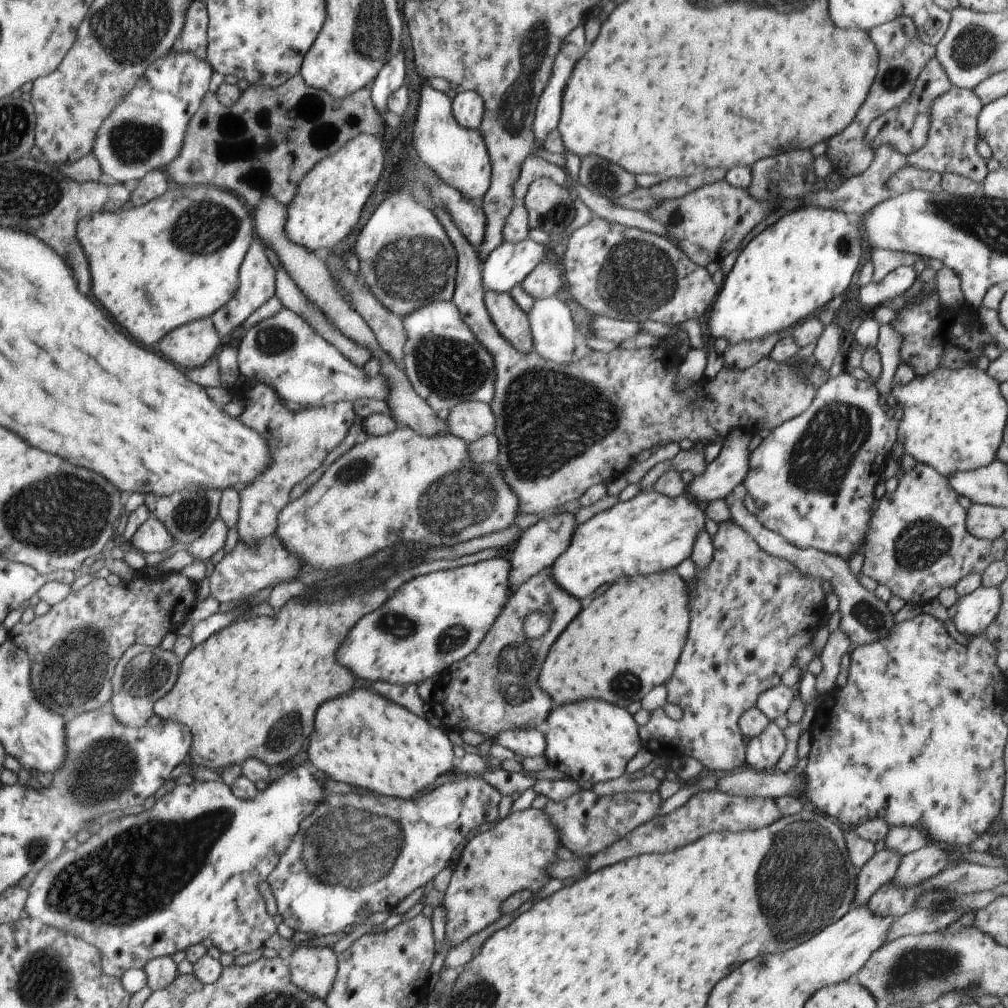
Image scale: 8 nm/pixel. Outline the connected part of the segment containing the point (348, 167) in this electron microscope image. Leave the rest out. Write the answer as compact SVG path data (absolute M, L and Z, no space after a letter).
M364 133L316 163L299 180L293 199L285 206L285 231L289 241L318 254L338 247L339 242L354 230L366 200L380 180L384 153L381 135Z

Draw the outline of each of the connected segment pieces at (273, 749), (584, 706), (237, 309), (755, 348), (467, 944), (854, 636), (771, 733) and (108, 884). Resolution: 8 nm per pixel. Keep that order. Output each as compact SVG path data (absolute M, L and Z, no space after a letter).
M373 587L331 603L292 597L274 616L251 617L230 623L195 646L181 662L176 686L153 706L155 716L178 720L194 733L193 762L210 770L221 771L232 764L257 758L268 764L280 764L300 752L314 728L314 712L330 698L352 691L354 674L336 660L336 652L351 628L389 598L382 587Z
M586 699L575 703L556 705L548 713L546 722L549 730L545 734L547 747L545 756L550 765L566 774L568 780L590 781L593 785L601 780L612 780L624 776L626 764L636 756L636 752L643 746L638 736L639 726L633 715L624 708L618 708L616 704L608 704L604 700Z
M260 238L255 241L249 248L248 254L245 256L244 262L240 268L240 284L236 294L220 311L216 312L210 318L214 320L214 324L224 336L230 334L236 326L240 326L254 310L258 310L264 302L268 302L268 298L275 295L275 282L277 277L277 269L272 266L268 256L266 256L265 245Z
M800 319L793 327L767 337L754 339L753 341L740 341L736 344L730 343L723 352L724 367L733 366L735 369L747 369L756 364L758 360L767 357L772 352L780 339L783 339L786 335L791 335L793 330L804 321L806 320Z
M516 911L502 915L496 922L490 924L478 932L478 934L474 934L474 936L470 936L468 940L464 940L462 944L458 944L458 946L453 946L447 953L444 958L444 964L446 968L454 969L461 968L467 962L471 960L474 956L474 952L480 952L479 949L482 944L496 931L508 927L509 924L517 917Z
M741 490L734 491L724 499L729 506L729 520L741 526L767 553L792 561L800 572L811 579L816 579L820 583L824 580L830 582L839 598L838 609L841 612L839 626L847 632L852 646L857 647L875 643L877 640L886 638L892 632L892 629L896 626L894 623L895 614L890 611L887 603L876 597L874 591L866 589L858 581L856 575L850 570L847 560L844 560L841 556L828 554L815 548L799 549L797 546L790 544L783 536L764 528L755 514L751 514L745 508L741 494Z
M774 721L746 744L746 765L759 771L774 770L786 750L784 731Z
M301 765L294 767L278 780L269 782L265 790L258 791L253 799L248 800L238 797L223 780L207 782L196 780L193 784L170 787L158 797L154 807L104 824L104 828L95 833L86 844L80 843L76 850L67 849L64 855L54 859L38 872L30 886L24 915L40 919L62 931L82 937L94 945L102 952L103 971L110 977L121 978L122 974L130 968L143 969L149 960L156 957L171 956L178 951L186 952L188 946L192 947L192 944L202 942L206 938L210 938L221 953L233 954L235 957L244 952L258 950L268 938L276 934L277 925L274 923L273 916L266 912L266 902L256 886L264 878L269 878L268 874L276 868L281 856L293 841L294 835L299 831L300 823L321 802L325 790L323 784L308 771L308 768Z

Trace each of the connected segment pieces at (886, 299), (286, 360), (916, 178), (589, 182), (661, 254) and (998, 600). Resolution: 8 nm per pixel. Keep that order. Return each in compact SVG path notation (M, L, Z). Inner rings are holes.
M899 266L896 270L890 271L880 282L871 281L861 286L858 290L858 300L861 305L867 306L870 312L879 306L889 305L893 299L904 294L914 284L917 275L914 266Z
M286 307L247 330L237 349L240 374L273 388L286 408L295 413L340 401L353 403L360 398L386 400L388 396L387 379L381 372L374 378L366 376L363 369L350 362L350 359L347 359L333 344L322 338L301 316L298 316L298 313Z
M906 167L894 173L888 179L887 185L892 191L892 197L895 197L913 190L932 191L940 187L941 178L939 173Z
M584 155L580 159L579 181L597 195L624 202L624 196L638 187L635 175L618 164L598 155Z
M592 216L584 226L569 237L561 262L567 295L594 315L604 315L621 321L656 321L676 325L685 320L698 320L713 305L719 288L704 267L693 263L670 239L640 230L608 222Z
M980 585L974 592L959 596L954 605L948 609L949 618L954 622L958 632L966 636L983 635L985 628L995 620L1002 606L1002 594L999 587L985 587Z

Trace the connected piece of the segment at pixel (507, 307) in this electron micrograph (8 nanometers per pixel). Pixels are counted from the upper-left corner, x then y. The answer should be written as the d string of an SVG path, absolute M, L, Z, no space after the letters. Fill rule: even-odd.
M486 290L485 305L498 332L521 353L533 350L529 316L520 309L510 293Z

